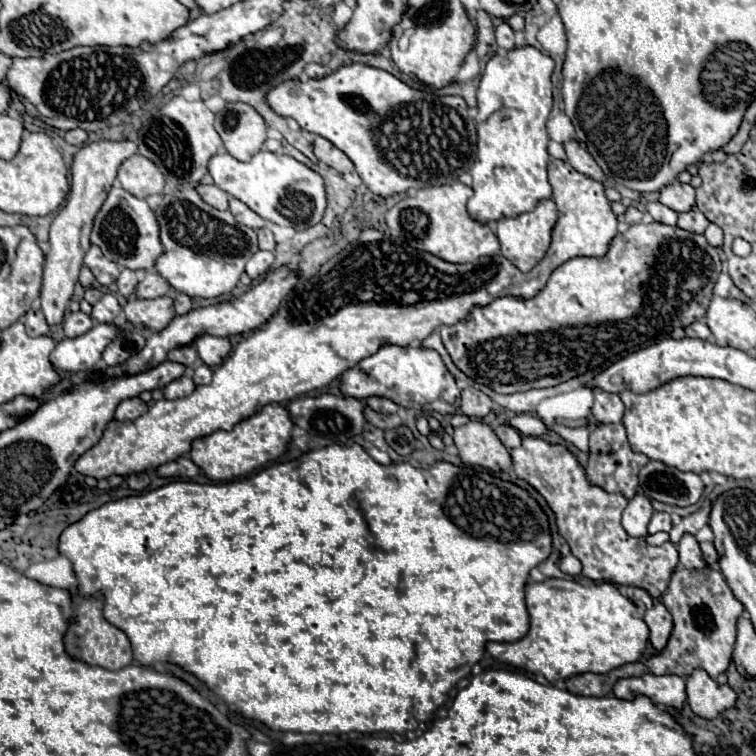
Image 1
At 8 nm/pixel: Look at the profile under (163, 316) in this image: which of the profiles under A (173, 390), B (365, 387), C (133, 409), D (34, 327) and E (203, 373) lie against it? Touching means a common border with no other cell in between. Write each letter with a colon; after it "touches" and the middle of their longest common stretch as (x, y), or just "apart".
A: apart
B: apart
C: apart
D: apart
E: apart

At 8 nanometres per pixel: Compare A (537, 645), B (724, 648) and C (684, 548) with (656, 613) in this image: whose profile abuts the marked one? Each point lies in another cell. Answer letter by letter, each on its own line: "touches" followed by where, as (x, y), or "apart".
A: touches (647, 626)
B: touches (673, 625)
C: apart

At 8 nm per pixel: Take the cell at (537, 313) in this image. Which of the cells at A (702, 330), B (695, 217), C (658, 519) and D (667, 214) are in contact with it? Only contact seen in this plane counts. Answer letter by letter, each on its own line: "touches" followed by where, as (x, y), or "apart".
A: touches (693, 322)
B: touches (689, 231)
C: apart
D: touches (665, 223)

